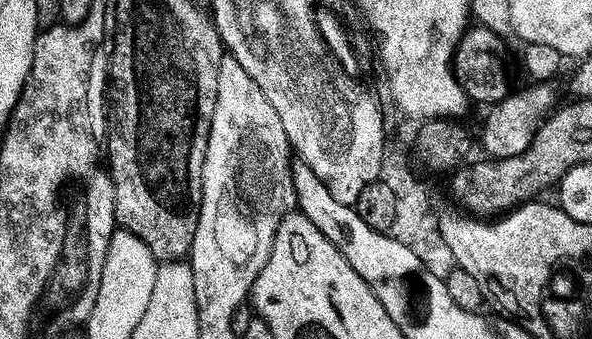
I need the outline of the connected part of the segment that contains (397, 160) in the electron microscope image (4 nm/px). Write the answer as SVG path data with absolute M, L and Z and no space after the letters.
M396 128L393 133L394 137L386 143L385 155L382 156L382 171L379 176L379 181L389 185L396 198L396 220L389 235L412 251L413 255L425 264L426 270L431 275L447 281L449 275L458 268L457 261L441 235L438 220L435 213L433 215L431 211L431 205L422 183L418 181L410 168L411 161L413 165L412 151L415 142L418 141L419 129L403 128Z

